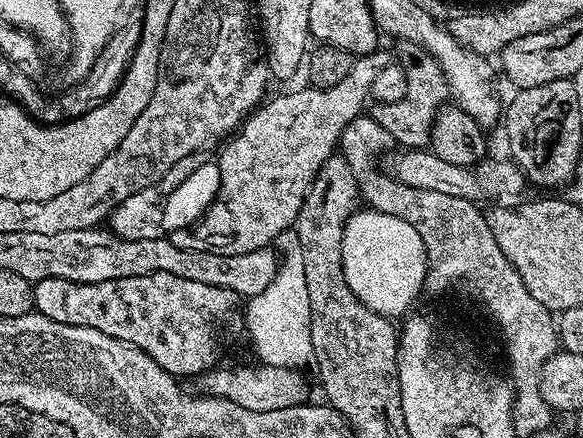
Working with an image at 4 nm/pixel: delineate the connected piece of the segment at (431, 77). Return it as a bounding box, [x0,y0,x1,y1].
[377,39,449,148]

